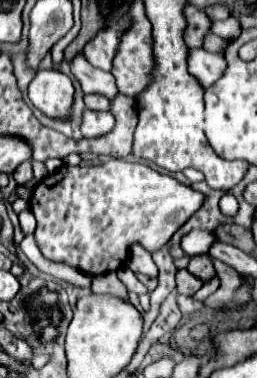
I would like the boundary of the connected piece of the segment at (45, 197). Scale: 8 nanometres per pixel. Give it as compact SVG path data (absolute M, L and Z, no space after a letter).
M110 158L108 162L90 168L62 166L56 174L46 176L32 192L30 210L38 220L34 232L36 242L48 260L60 260L74 268L80 268L88 276L98 276L122 268L134 242L140 242L148 252L160 250L172 238L172 234L196 210L200 210L204 200L204 194L180 184L172 176L160 174L144 164Z

